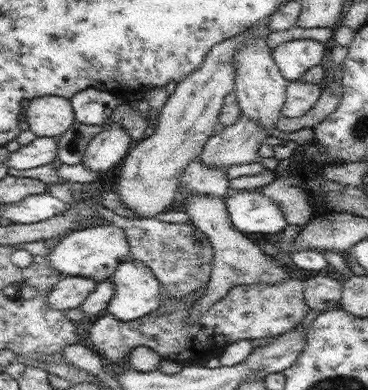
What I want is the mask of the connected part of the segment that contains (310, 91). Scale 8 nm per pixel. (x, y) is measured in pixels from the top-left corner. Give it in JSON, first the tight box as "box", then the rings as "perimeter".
{"box":[281,81,323,117],"perimeter":[[[289,81],[287,93],[285,93],[285,105],[281,115],[285,117],[303,117],[313,105],[317,105],[317,99],[321,95],[323,85],[307,83],[307,81]]]}

